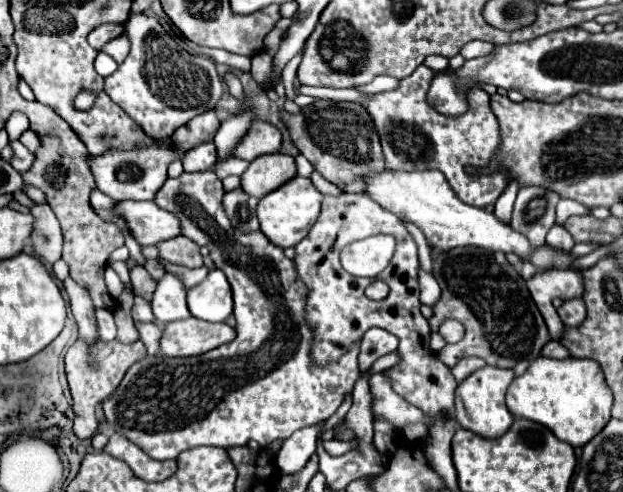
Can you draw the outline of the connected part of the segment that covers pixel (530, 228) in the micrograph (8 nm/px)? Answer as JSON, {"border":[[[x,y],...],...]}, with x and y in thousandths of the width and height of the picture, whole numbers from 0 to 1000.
{"border":[[[839,382],[820,439],[820,463],[836,472],[852,496],[872,496],[875,476],[891,455],[891,419],[897,398],[872,382]]]}

